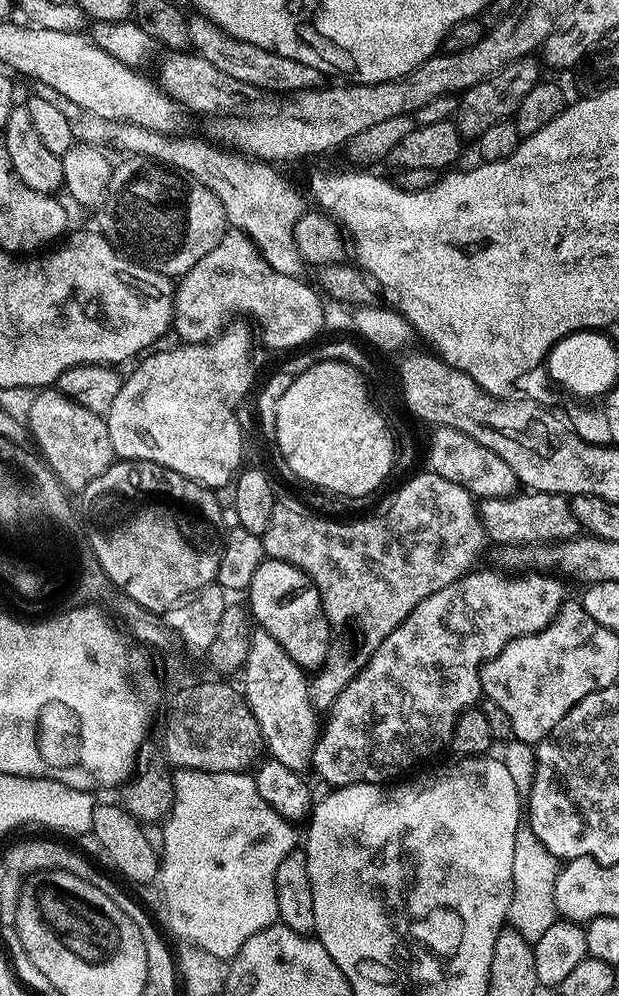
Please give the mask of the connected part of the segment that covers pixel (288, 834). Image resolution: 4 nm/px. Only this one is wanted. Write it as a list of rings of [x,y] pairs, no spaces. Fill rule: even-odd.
[[[177,767],[171,773],[172,777],[172,811],[168,813],[163,821],[164,827],[164,852],[162,848],[162,859],[160,862],[160,874],[158,885],[164,891],[164,904],[168,907],[168,924],[181,936],[181,941],[189,942],[201,947],[204,951],[216,955],[224,961],[231,961],[232,957],[242,950],[246,938],[258,934],[258,930],[266,930],[278,920],[278,898],[274,894],[274,873],[278,871],[278,865],[286,854],[297,851],[296,832],[289,821],[275,812],[269,804],[264,801],[262,794],[258,794],[255,779],[247,771],[238,773],[208,773],[198,769]]]

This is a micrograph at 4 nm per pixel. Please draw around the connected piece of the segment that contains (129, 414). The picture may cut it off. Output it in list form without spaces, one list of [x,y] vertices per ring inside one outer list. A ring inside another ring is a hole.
[[[230,324],[207,342],[181,343],[180,348],[153,351],[139,361],[141,364],[129,376],[123,377],[106,417],[110,446],[119,459],[149,460],[213,490],[233,483],[244,456],[244,436],[236,421],[236,407],[252,388],[252,336],[246,325]]]

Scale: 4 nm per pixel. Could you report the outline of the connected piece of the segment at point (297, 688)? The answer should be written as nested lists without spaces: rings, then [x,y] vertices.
[[[256,626],[252,630],[250,654],[242,669],[243,676],[242,693],[261,727],[267,755],[273,760],[283,760],[290,770],[307,773],[312,768],[316,737],[322,731],[322,724],[319,719],[316,721],[318,709],[313,706],[308,693],[310,680],[305,669],[292,661],[290,654],[274,642],[265,628]]]

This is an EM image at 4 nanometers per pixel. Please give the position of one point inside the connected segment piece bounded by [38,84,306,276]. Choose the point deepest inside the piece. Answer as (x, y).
(257, 198)

